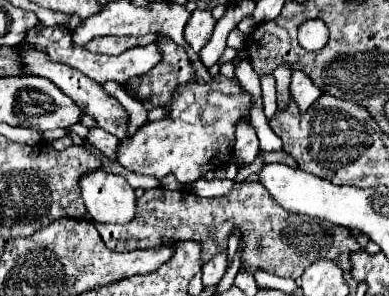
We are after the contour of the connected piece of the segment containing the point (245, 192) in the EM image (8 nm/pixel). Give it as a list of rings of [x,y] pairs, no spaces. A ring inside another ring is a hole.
[[[250,181],[234,185],[230,193],[222,197],[210,199],[202,199],[186,191],[168,191],[162,187],[148,189],[142,197],[136,199],[136,217],[130,223],[96,223],[96,229],[102,241],[112,251],[150,249],[166,245],[170,241],[178,243],[184,239],[202,241],[202,259],[206,263],[214,253],[226,247],[230,229],[236,225],[242,229],[242,239],[246,243],[242,253],[242,267],[248,267],[250,273],[262,267],[264,271],[274,273],[278,277],[298,279],[304,269],[316,259],[336,261],[344,271],[350,271],[350,253],[364,251],[364,247],[356,241],[350,229],[284,211],[282,207],[278,207],[278,203],[274,203],[270,193],[260,183]],[[210,237],[214,237],[214,241],[210,241]]]

